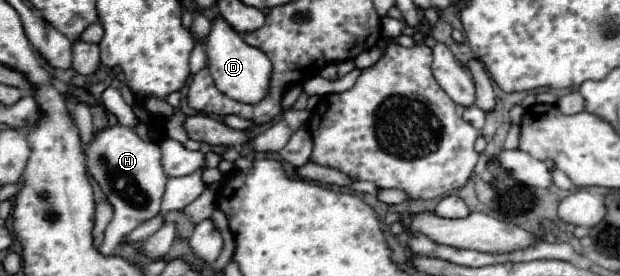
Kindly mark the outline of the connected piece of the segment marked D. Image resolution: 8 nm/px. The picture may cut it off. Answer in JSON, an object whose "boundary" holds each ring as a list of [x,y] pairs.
{"boundary":[[[217,19],[211,27],[211,33],[205,41],[207,47],[207,59],[209,59],[209,71],[211,77],[215,81],[215,85],[219,87],[221,93],[225,93],[227,97],[241,101],[241,103],[259,103],[267,93],[269,93],[269,81],[271,81],[271,61],[269,57],[259,51],[257,47],[251,47],[243,41],[243,37],[227,27],[227,23],[223,19]]]}

